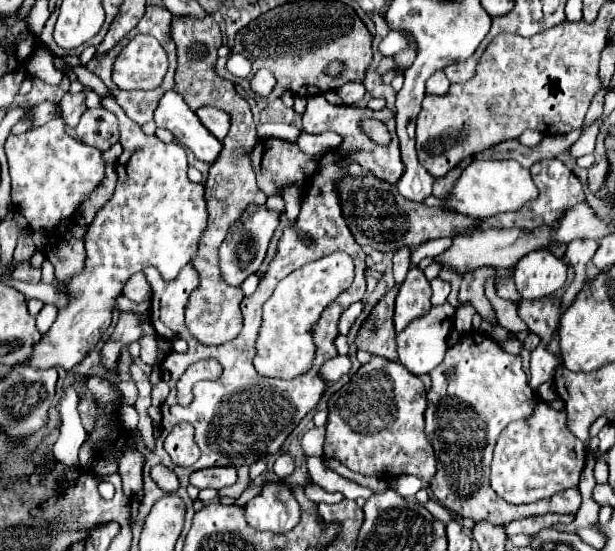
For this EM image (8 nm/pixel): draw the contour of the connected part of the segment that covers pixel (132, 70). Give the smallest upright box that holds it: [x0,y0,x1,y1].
[113,34,167,90]

